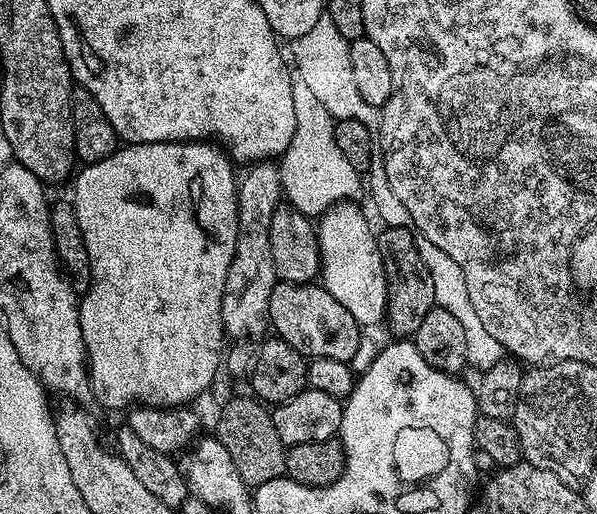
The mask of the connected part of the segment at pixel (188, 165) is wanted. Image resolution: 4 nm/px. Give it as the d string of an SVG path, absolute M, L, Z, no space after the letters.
M182 141L179 143L130 143L118 146L113 154L94 163L84 164L76 172L73 183L71 202L73 211L79 221L79 229L83 233L83 245L89 258L89 288L80 296L81 328L87 366L89 368L89 384L93 387L93 399L105 407L123 407L130 405L150 405L168 408L185 405L196 395L201 395L213 383L217 375L217 367L222 366L223 355L221 339L221 298L225 288L225 278L229 268L229 257L235 249L237 240L237 185L238 172L233 172L234 160L220 146L209 141Z

